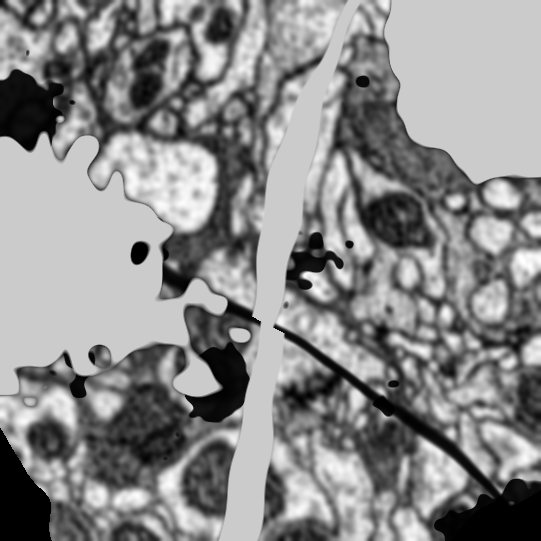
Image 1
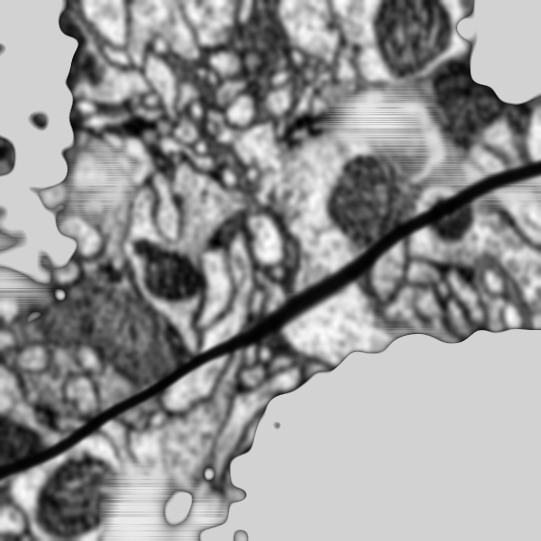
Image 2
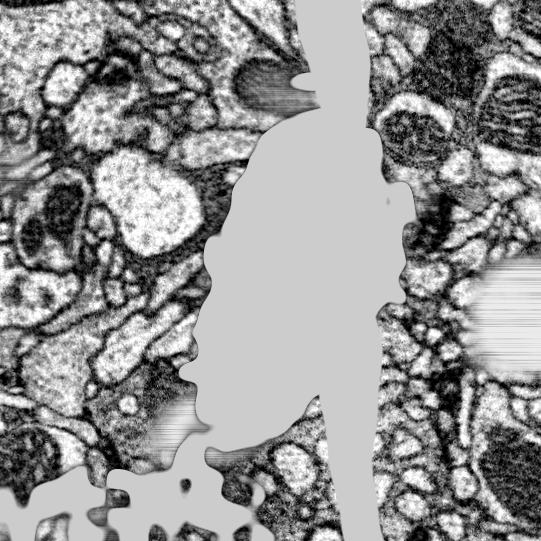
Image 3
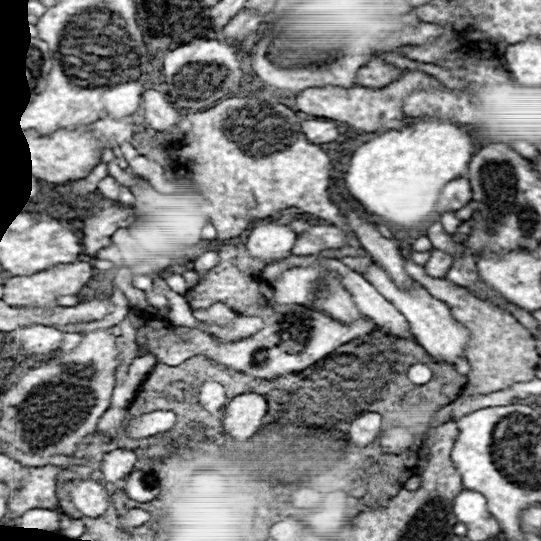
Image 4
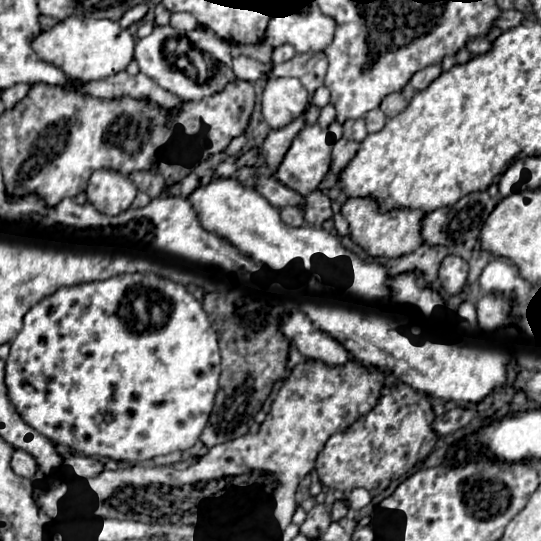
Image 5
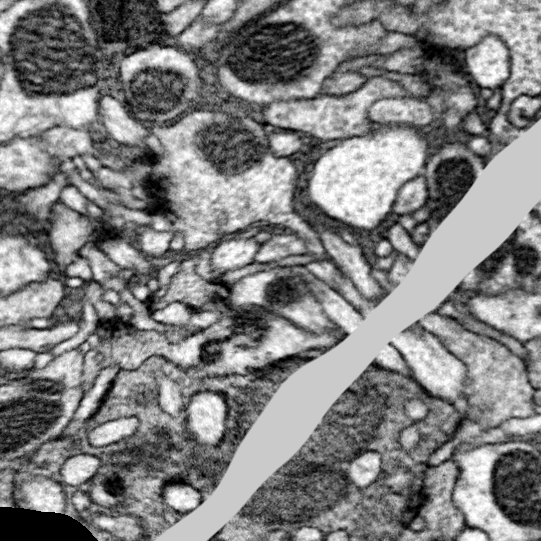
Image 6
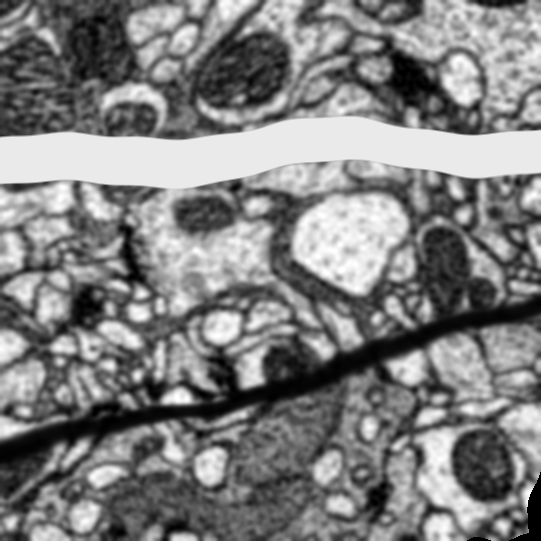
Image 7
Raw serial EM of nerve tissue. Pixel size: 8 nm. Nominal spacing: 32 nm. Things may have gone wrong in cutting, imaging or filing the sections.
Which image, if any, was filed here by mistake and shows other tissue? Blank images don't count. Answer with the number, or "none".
5

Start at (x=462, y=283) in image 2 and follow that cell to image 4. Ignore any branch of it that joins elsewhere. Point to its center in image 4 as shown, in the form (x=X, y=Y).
(x=418, y=34)

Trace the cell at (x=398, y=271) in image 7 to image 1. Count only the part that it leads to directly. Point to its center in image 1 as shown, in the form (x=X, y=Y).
(x=163, y=122)

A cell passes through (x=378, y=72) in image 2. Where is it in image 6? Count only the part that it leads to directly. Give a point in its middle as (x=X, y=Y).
(x=12, y=113)

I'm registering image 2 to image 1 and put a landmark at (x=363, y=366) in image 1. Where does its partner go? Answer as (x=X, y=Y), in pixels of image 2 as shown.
(x=247, y=142)

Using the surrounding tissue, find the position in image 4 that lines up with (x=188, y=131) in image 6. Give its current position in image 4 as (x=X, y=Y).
(x=219, y=116)

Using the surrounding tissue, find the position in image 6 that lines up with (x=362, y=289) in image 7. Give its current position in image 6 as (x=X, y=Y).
(x=369, y=223)

